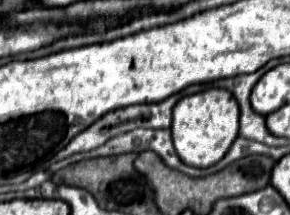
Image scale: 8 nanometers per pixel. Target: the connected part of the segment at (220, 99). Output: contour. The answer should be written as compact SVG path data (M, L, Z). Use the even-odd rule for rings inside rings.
M210 88L192 96L184 96L172 112L172 142L178 158L196 168L208 168L224 158L234 138L238 136L238 102L232 92Z

